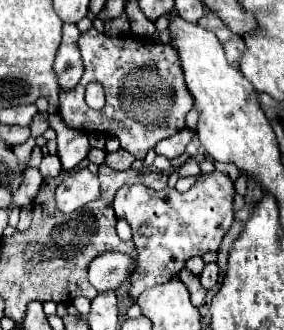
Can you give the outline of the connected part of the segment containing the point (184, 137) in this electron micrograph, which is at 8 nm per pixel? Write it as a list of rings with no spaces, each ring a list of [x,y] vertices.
[[[185,127],[185,129],[179,131],[177,135],[173,135],[173,137],[165,139],[165,141],[157,143],[155,151],[157,151],[159,155],[165,155],[167,159],[175,159],[175,157],[179,157],[179,155],[185,153],[185,147],[189,145],[189,141],[191,141],[193,137],[195,137],[195,131]]]

